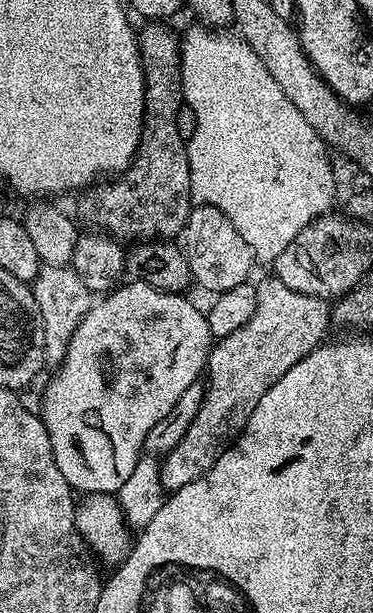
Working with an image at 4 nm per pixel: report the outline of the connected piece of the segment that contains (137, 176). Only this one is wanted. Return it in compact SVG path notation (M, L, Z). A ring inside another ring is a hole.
M147 24L138 35L139 55L143 61L145 104L143 105L143 131L139 147L130 166L114 180L95 184L82 191L78 217L88 222L88 227L106 232L123 244L142 244L152 240L175 240L183 233L193 203L191 200L191 169L187 144L177 132L177 112L183 105L183 85L179 72L179 44L177 34L167 24Z

